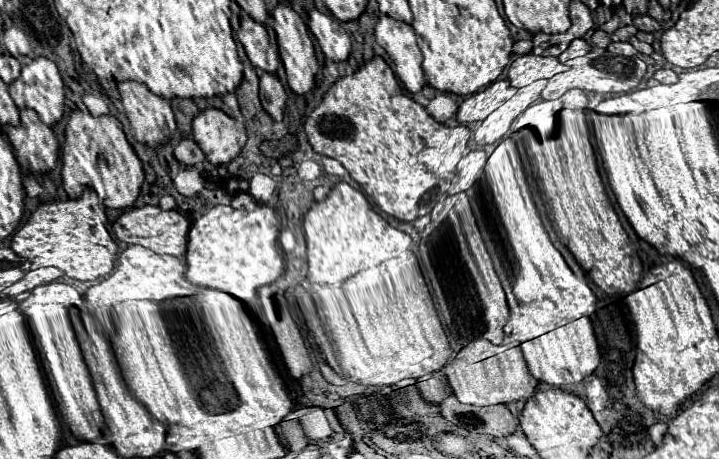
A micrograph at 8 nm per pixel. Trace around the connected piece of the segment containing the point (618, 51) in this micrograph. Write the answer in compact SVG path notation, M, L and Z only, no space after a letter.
M612 42L608 46L608 51L613 55L623 57L632 57L638 54L629 42Z

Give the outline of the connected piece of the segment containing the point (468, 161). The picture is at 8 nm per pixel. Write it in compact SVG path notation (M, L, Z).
M477 149L477 151L469 151L457 165L457 175L451 181L449 187L449 195L467 191L469 187L473 187L473 183L483 175L483 167L485 167L485 151Z

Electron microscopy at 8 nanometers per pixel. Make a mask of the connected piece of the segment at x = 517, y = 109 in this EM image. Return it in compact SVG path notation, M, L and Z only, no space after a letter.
M545 79L535 81L527 87L521 87L511 99L507 99L499 109L495 109L475 131L475 143L477 145L489 145L499 139L509 131L509 125L515 121L517 115L521 115L531 103L535 103L547 85Z

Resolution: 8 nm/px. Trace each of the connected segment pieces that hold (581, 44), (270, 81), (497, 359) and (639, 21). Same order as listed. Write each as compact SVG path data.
M575 39L557 59L561 61L561 63L565 63L565 61L571 61L571 59L575 59L575 57L581 57L581 55L585 55L585 53L589 53L589 49L593 49L585 39Z
M261 73L261 83L259 83L259 99L263 109L275 119L283 119L283 107L285 107L285 89L279 83L279 79L271 73Z
M473 339L457 353L455 359L451 359L443 367L443 373L447 375L455 397L461 403L469 405L497 405L511 403L517 399L529 399L535 393L535 387L539 385L539 381L529 373L525 365L520 343L499 351L499 347L495 347L487 339Z
M637 15L637 17L633 17L633 25L637 29L641 29L641 31L651 31L651 33L661 29L661 25L653 17L649 17L649 15Z

